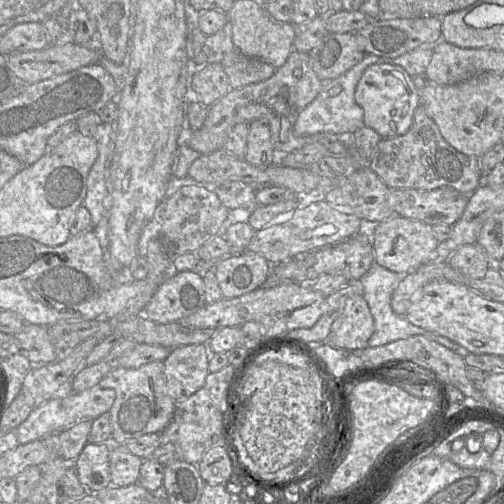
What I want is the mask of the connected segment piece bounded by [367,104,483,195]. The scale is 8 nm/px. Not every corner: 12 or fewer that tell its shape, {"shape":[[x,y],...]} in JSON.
{"shape":[[422,104],[367,166],[389,188],[483,183],[479,158],[443,138]]}

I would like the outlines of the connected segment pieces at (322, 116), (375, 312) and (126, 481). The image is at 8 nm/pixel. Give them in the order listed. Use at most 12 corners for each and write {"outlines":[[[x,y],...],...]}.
{"outlines":[[[366,54],[340,77],[323,82],[298,115],[294,135],[349,137],[364,126],[356,86],[373,64]],[[376,263],[360,278],[374,320],[368,347],[421,335],[456,352],[469,352],[399,316],[391,297],[399,275]],[[110,444],[111,484],[138,483],[143,459]]]}

